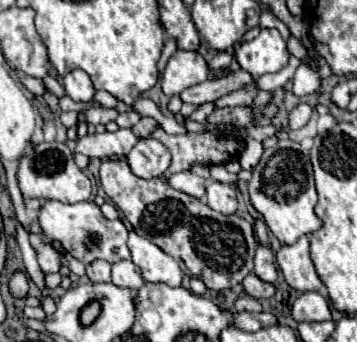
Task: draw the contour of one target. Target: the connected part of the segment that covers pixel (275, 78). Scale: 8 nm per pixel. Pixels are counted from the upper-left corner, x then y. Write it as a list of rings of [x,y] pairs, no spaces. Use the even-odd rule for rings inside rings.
[[[290,59],[290,65],[286,65],[282,71],[278,73],[272,73],[272,75],[262,75],[258,81],[256,81],[256,87],[260,91],[276,91],[280,87],[284,87],[292,77],[294,77],[294,71],[296,67],[300,67],[300,61],[298,59]]]

